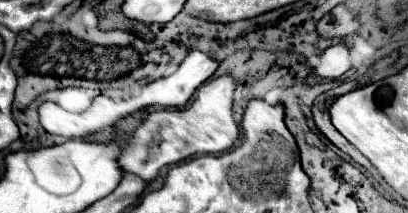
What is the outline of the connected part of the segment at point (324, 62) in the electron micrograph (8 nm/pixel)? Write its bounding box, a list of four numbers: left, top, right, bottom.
[313,43,351,79]

